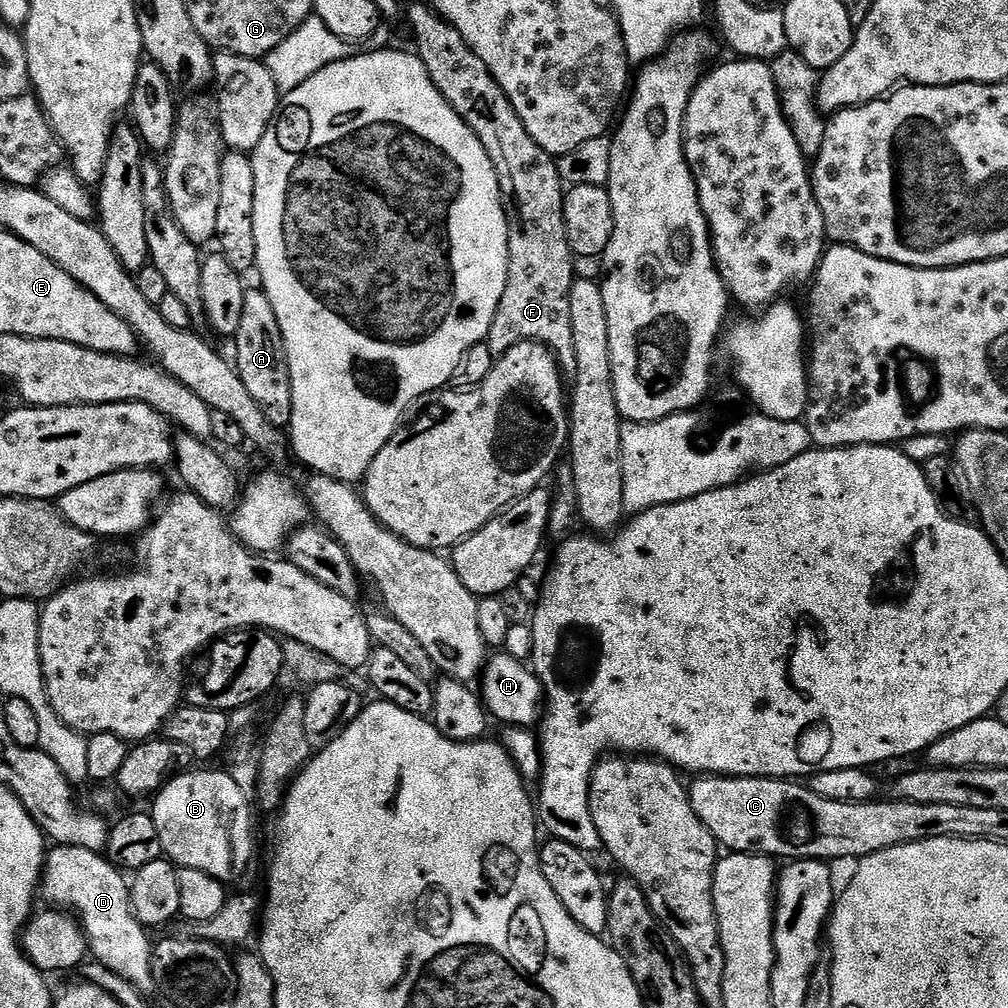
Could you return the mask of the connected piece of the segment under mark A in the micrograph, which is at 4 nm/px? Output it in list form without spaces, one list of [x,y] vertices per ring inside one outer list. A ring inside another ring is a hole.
[[[249,287],[242,298],[242,322],[238,322],[238,330],[234,337],[234,367],[242,378],[250,398],[254,398],[258,410],[266,414],[266,422],[284,430],[291,425],[294,410],[288,355],[282,338],[282,326],[278,326],[278,318],[274,315],[274,306],[270,306],[270,298],[265,294],[263,287],[255,287]]]

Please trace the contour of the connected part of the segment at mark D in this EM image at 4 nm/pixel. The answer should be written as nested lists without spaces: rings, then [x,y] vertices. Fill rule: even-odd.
[[[61,844],[53,847],[51,851],[47,853],[46,863],[44,866],[44,875],[42,877],[42,896],[49,900],[51,907],[56,910],[70,910],[71,915],[75,916],[80,922],[80,927],[84,930],[84,937],[88,939],[89,953],[101,964],[106,966],[106,970],[110,970],[118,978],[122,978],[125,984],[132,984],[140,993],[148,994],[153,991],[154,985],[152,983],[152,949],[154,947],[154,940],[151,940],[149,929],[138,922],[138,918],[134,914],[132,909],[132,903],[130,902],[130,894],[128,893],[130,884],[126,879],[124,880],[125,873],[121,869],[116,868],[109,862],[107,855],[95,852],[94,850],[86,850],[82,846],[66,846]]]

